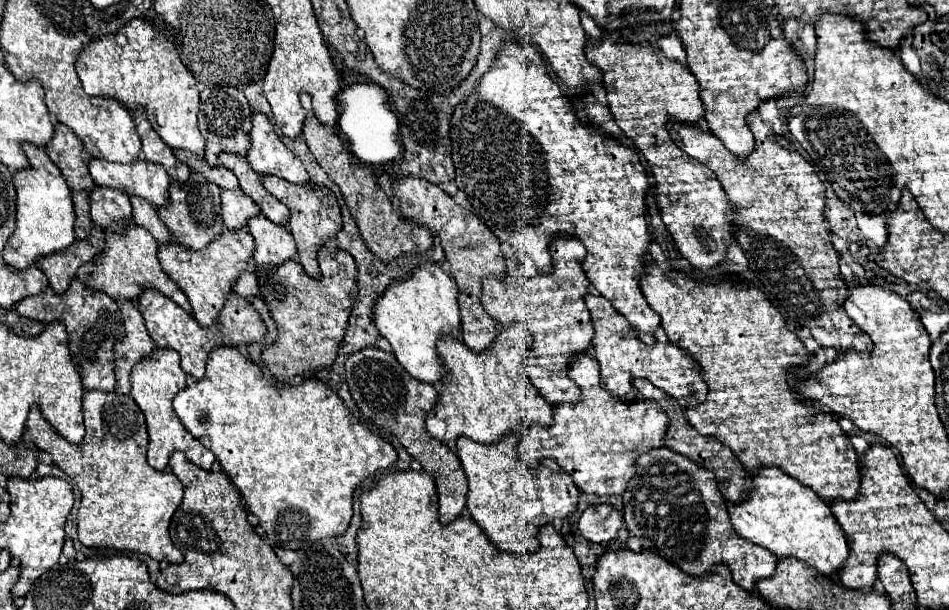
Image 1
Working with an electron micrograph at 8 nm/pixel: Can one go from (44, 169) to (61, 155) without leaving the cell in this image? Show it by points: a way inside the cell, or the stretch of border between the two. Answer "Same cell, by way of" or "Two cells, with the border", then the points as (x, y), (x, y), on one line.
Two cells, with the border (45, 149), (51, 161), (60, 169), (64, 178), (68, 181), (68, 186), (73, 193)

